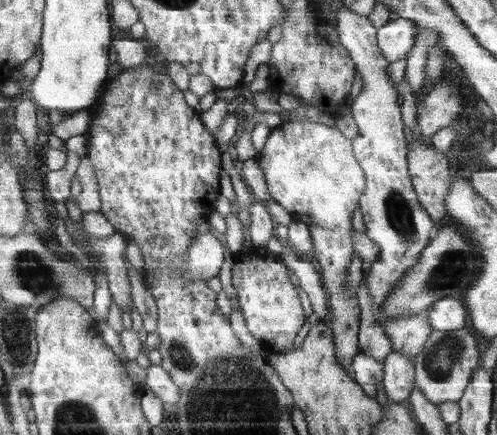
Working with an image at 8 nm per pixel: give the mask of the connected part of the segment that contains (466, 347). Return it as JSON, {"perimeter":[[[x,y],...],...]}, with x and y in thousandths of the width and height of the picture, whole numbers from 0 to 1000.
{"perimeter":[[[944,754],[893,763],[869,759],[835,828],[837,883],[843,899],[877,933],[895,924],[918,926],[964,837],[966,809]]]}

